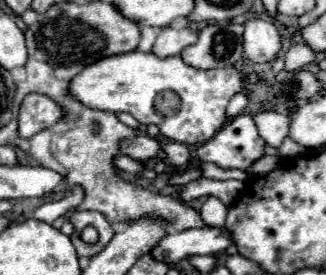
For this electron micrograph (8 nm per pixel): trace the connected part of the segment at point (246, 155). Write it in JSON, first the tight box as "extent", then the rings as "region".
{"extent":[196,115,264,169],"region":[[[238,115],[228,121],[208,143],[200,145],[196,155],[200,161],[210,161],[230,169],[250,169],[262,157],[264,139],[258,135],[252,117]]]}

